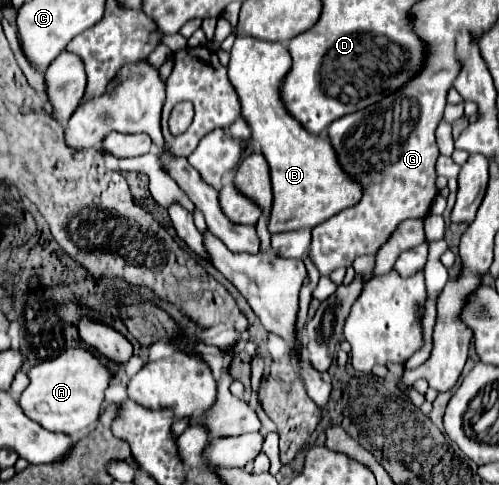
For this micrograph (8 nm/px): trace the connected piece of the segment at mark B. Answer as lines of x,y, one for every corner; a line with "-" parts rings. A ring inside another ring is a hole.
245,36
241,40
235,38
229,60
229,80
241,96
241,112
251,126
253,140
261,146
271,168
271,234
313,228
333,214
357,204
357,198
361,198
361,186
341,172
329,138
311,136
285,112
279,98
279,86
281,76
285,76
289,68
291,56
283,44
261,44
261,40
245,40

